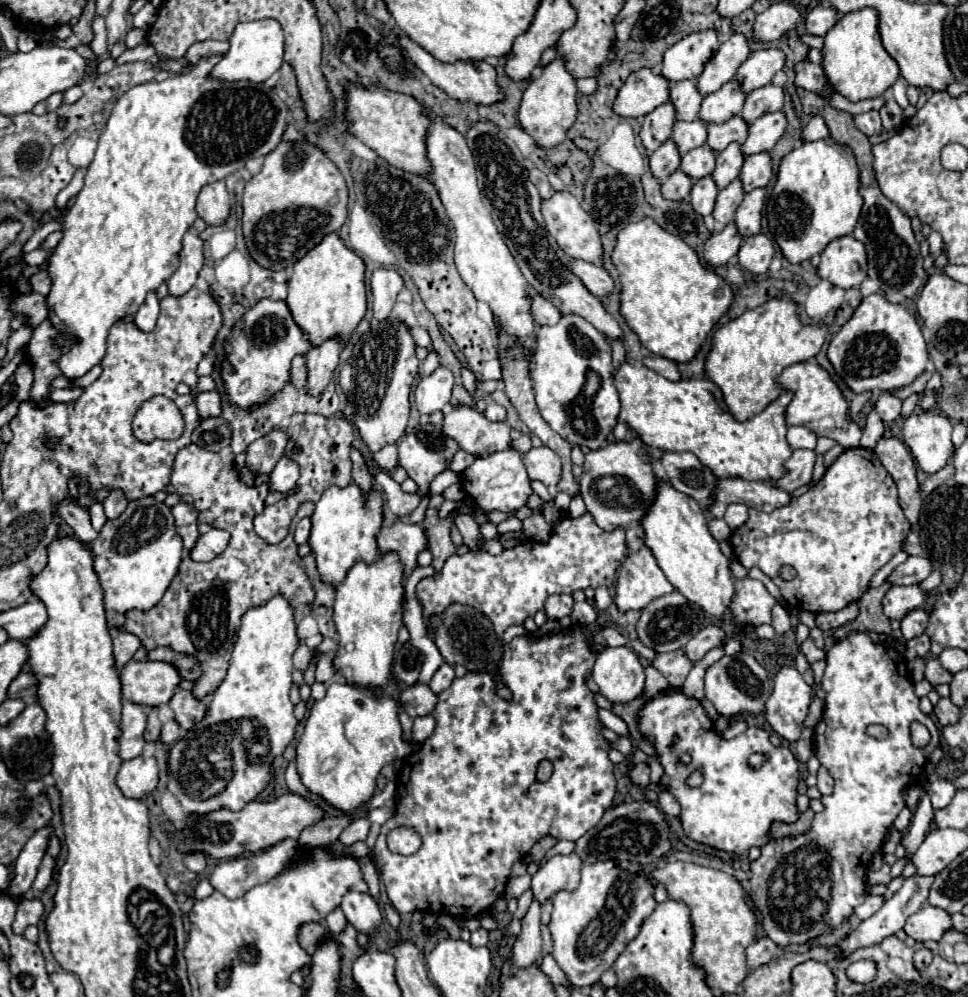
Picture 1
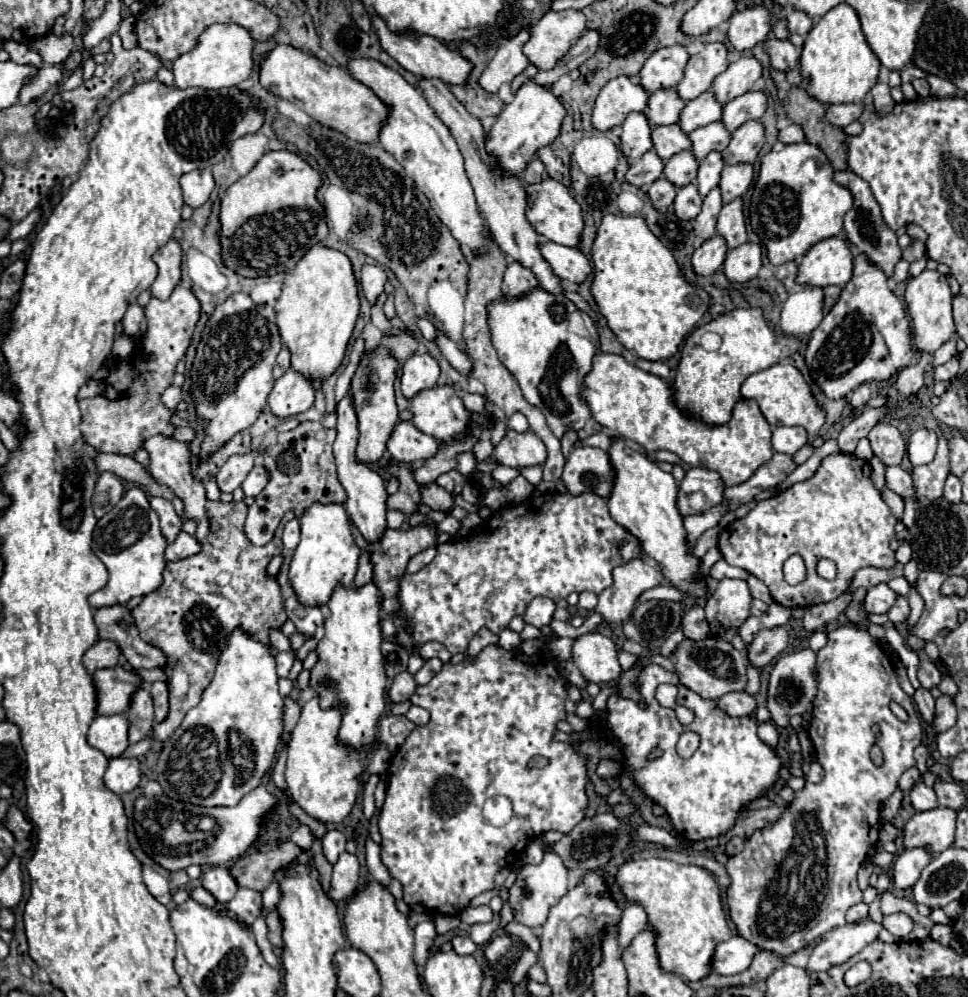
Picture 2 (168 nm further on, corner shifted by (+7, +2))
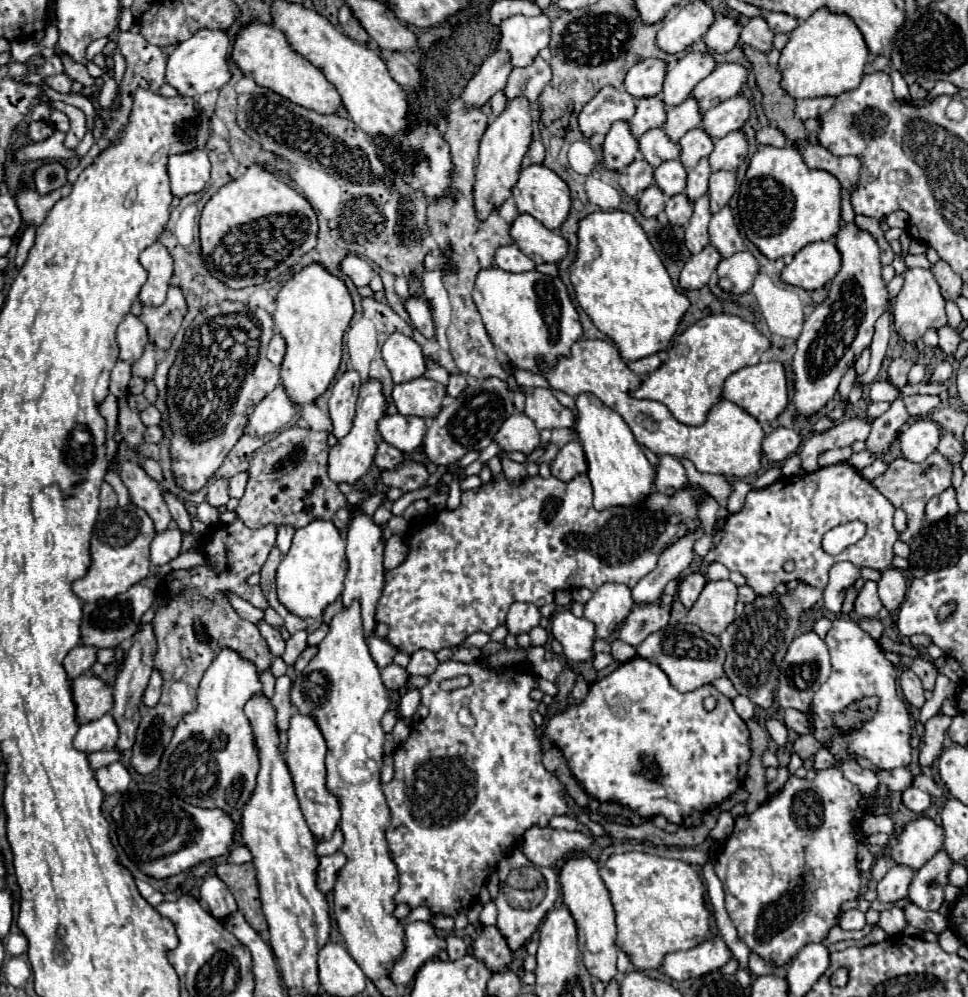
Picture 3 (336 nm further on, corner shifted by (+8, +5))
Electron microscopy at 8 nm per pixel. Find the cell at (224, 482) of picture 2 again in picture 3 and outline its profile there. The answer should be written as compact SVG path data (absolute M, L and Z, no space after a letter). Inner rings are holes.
M215 480L211 486L209 486L209 492L207 492L207 498L205 498L211 506L215 508L223 508L229 500L229 494L227 494L227 480Z

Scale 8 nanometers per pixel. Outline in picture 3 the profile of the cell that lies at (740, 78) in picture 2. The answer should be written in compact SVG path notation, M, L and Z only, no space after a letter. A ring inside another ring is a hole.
M719 64L707 78L703 78L691 92L699 110L707 112L711 106L721 104L741 92L747 82L747 70L739 64Z

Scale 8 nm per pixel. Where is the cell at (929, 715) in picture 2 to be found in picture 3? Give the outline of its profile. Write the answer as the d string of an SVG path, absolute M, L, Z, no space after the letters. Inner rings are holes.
M905 668L899 676L899 686L903 690L903 696L907 698L907 702L915 708L921 708L925 704L925 698L923 698L923 686L921 686L921 680L913 674L913 670Z

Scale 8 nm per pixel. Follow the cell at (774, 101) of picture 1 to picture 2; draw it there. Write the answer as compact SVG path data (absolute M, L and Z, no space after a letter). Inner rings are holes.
M748 91L748 93L744 93L724 105L722 123L732 133L742 123L746 123L750 119L760 119L764 115L766 107L768 107L768 99L762 91Z

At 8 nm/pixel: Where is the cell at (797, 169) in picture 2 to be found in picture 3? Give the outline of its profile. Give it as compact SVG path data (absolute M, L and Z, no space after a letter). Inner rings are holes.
M793 146L759 148L739 186L739 218L745 236L771 260L797 254L809 242L831 240L841 226L841 184L829 172L811 172Z

